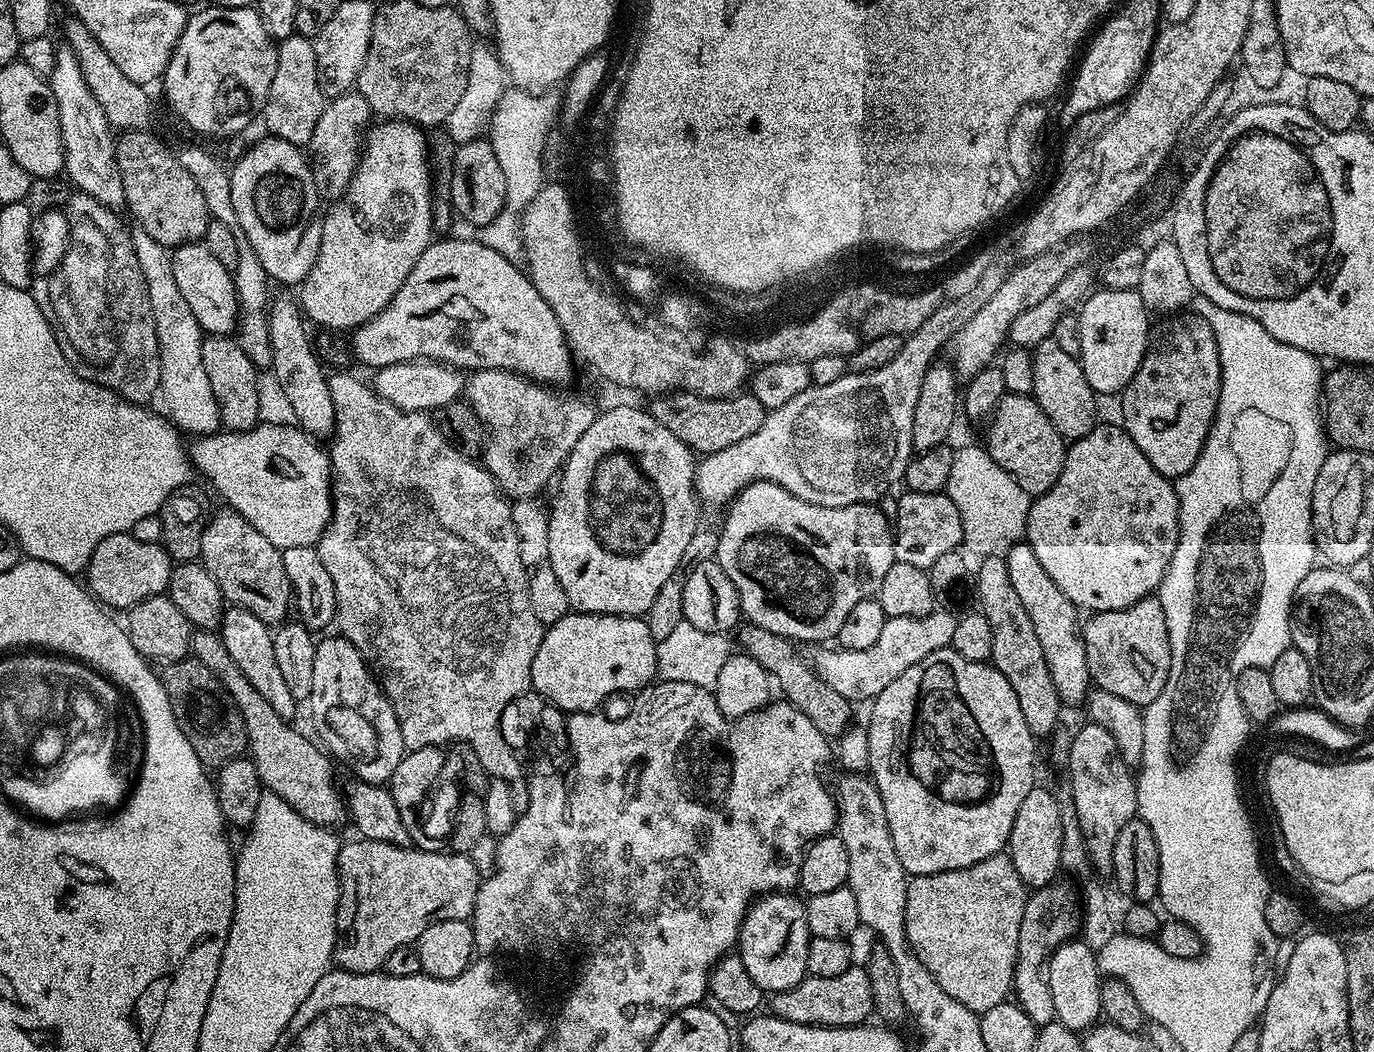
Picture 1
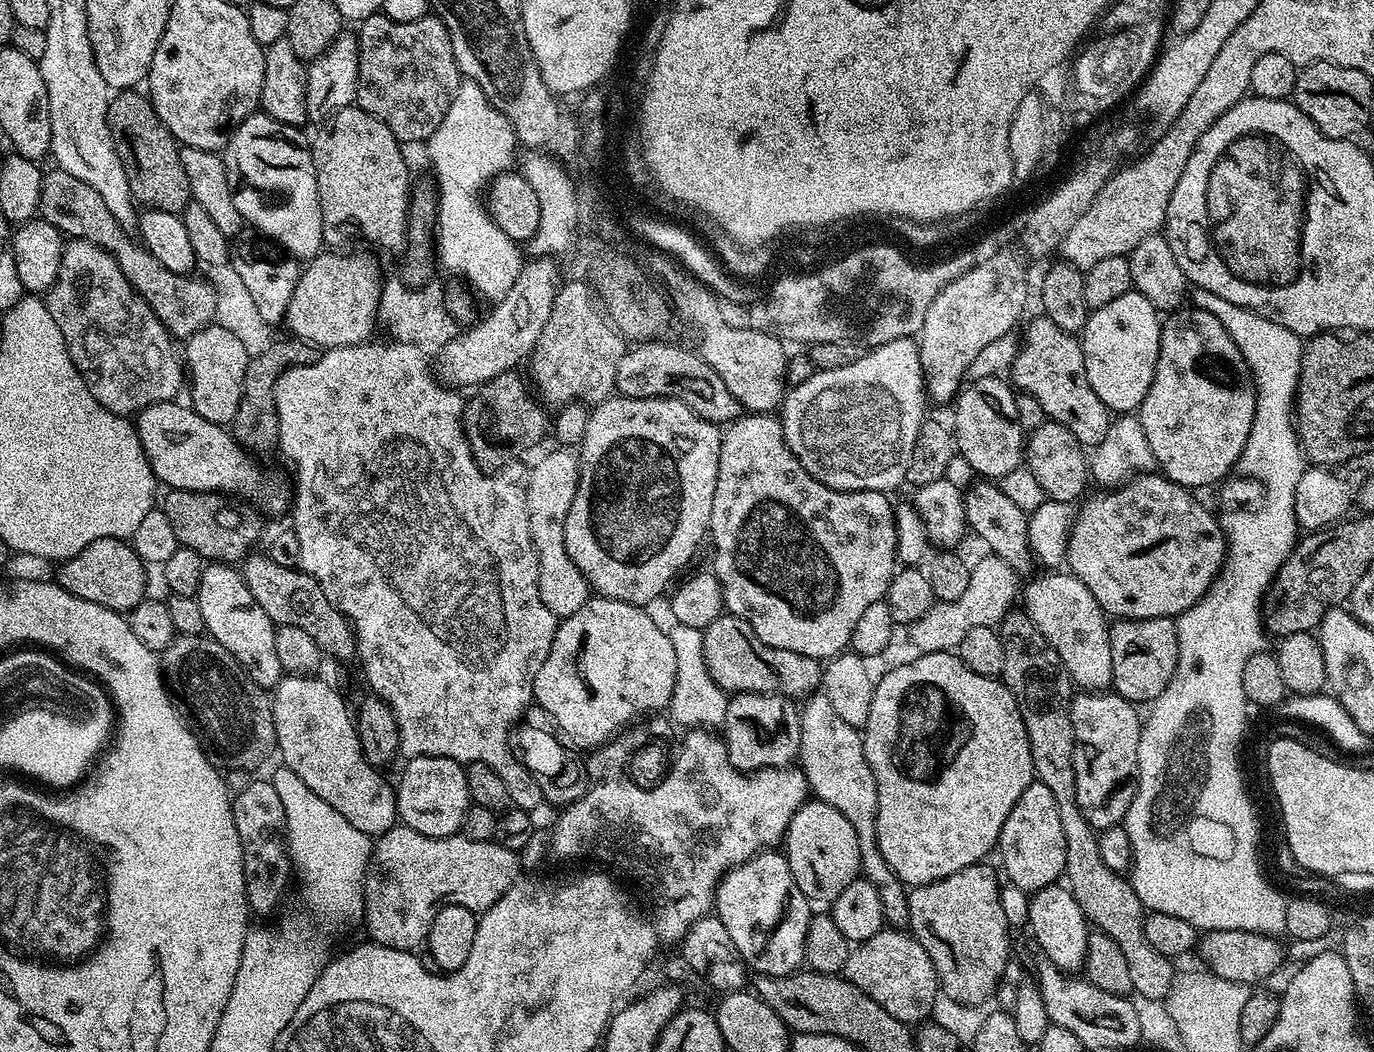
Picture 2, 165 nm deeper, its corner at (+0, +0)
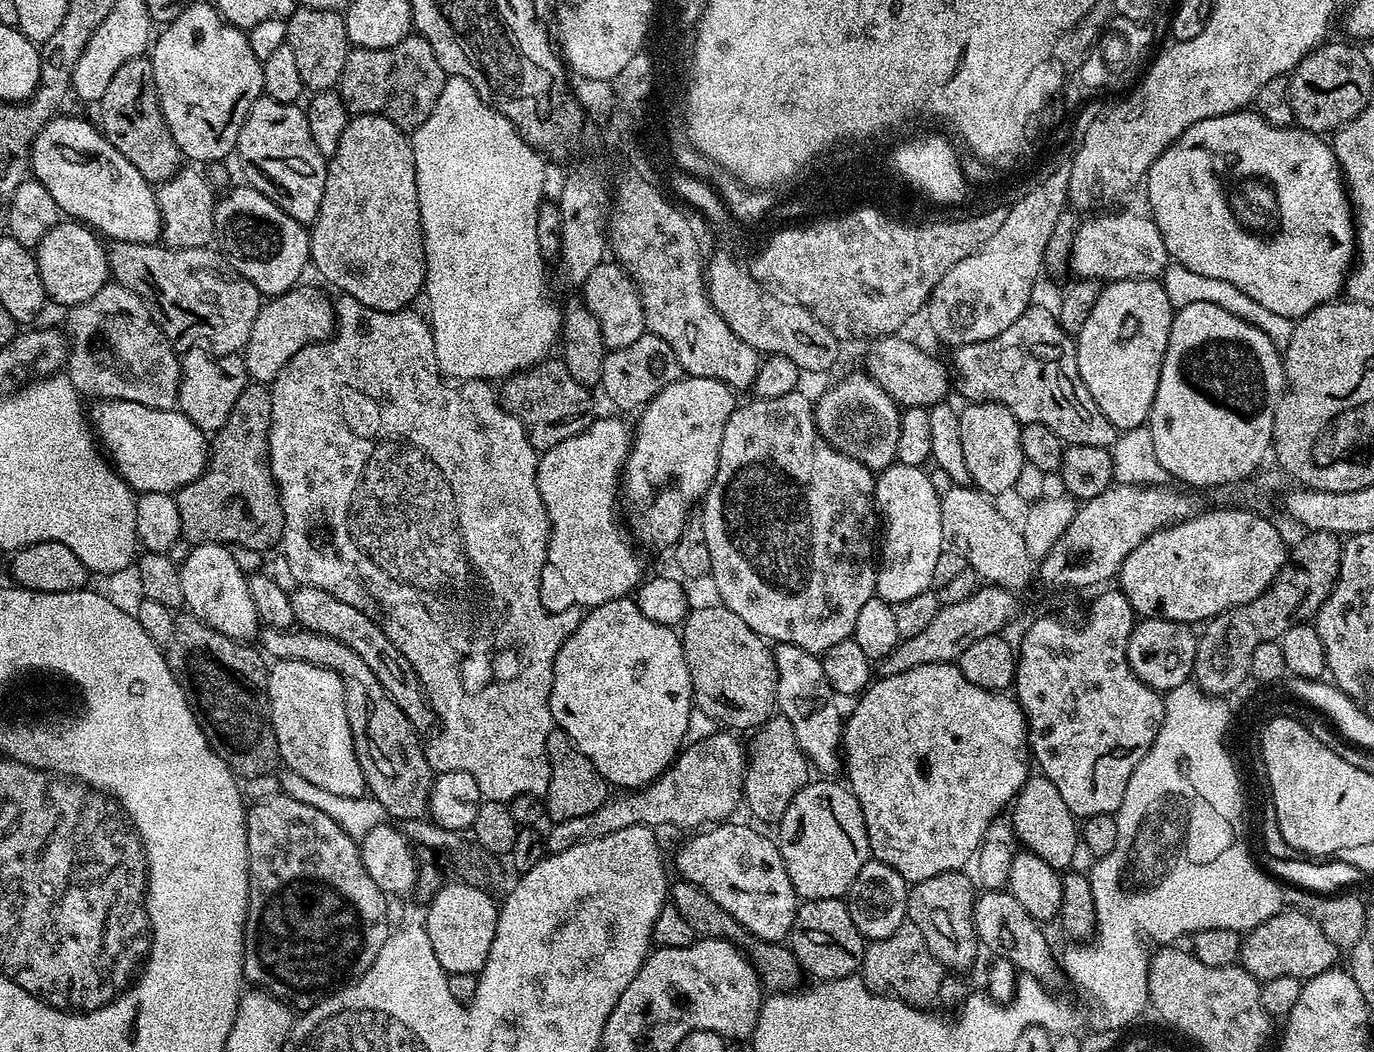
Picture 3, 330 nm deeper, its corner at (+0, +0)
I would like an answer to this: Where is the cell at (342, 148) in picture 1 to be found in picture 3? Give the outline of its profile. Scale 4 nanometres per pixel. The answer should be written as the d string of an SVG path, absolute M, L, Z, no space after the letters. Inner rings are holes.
M353 115L342 142L327 161L328 173L322 206L310 225L310 264L337 289L352 296L362 306L383 312L403 312L424 291L426 254L424 231L420 229L420 207L416 189L416 167L411 139L403 128L394 126L384 116Z

